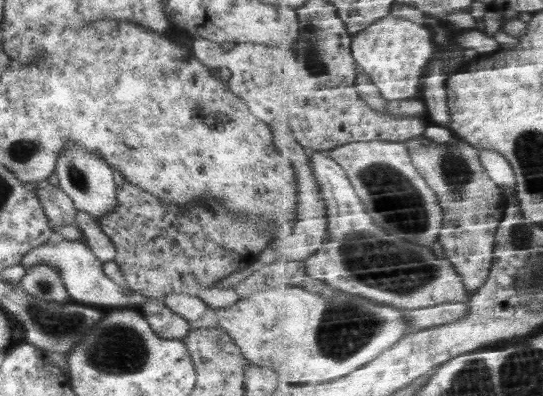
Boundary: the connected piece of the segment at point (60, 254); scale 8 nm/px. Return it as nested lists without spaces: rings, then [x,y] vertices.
[[[83,240],[57,243],[56,245],[43,244],[28,252],[20,262],[25,268],[37,263],[55,266],[61,272],[61,278],[63,278],[71,302],[94,307],[136,308],[148,300],[147,296],[133,291],[129,286],[121,286],[121,284],[110,280],[103,273],[102,262],[95,257],[94,251]]]

